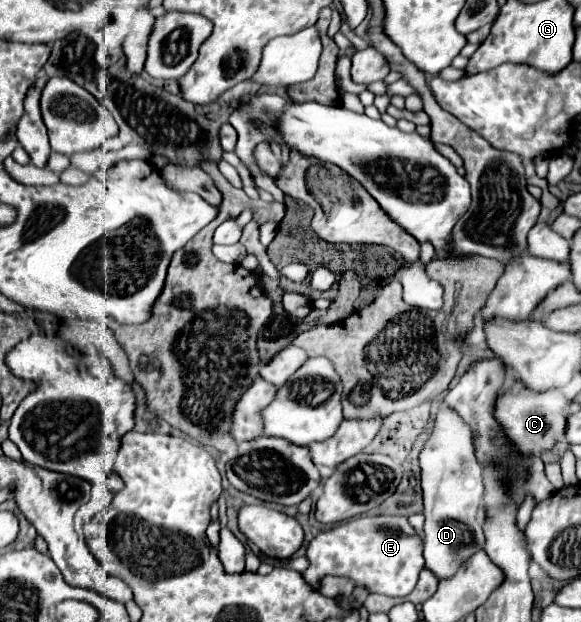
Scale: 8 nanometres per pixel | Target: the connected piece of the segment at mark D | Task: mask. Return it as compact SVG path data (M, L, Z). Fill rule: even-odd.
M445 404L437 412L435 430L419 454L419 464L425 500L425 566L439 578L447 578L473 550L485 546L485 536L477 520L483 502L483 470L475 460L473 436Z

